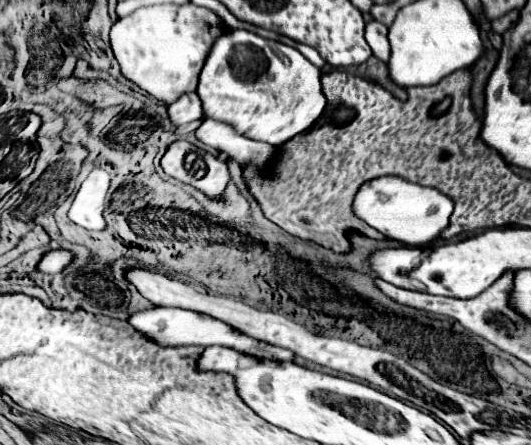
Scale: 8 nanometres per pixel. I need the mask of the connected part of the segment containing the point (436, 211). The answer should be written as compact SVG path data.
M383 176L361 186L357 198L353 200L353 208L357 218L383 232L385 236L409 246L423 246L433 242L447 228L453 202L439 190L425 188L397 176Z

